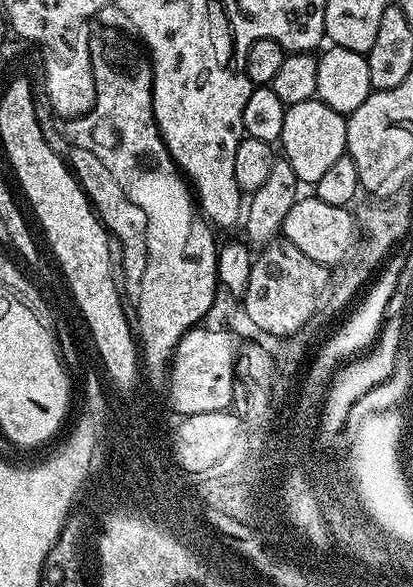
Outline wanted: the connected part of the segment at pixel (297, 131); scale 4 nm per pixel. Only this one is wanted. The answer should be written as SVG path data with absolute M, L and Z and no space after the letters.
M314 96L303 103L290 105L285 111L283 132L279 143L285 149L283 158L290 162L298 182L315 184L335 164L335 160L346 157L345 124L346 115L327 108L321 99Z

